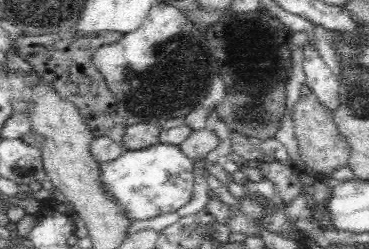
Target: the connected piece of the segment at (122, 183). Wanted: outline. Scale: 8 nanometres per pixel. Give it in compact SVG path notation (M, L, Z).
M157 142L140 150L125 150L118 158L97 165L99 188L111 199L117 216L125 220L124 223L150 222L176 212L192 196L193 161L172 144Z

